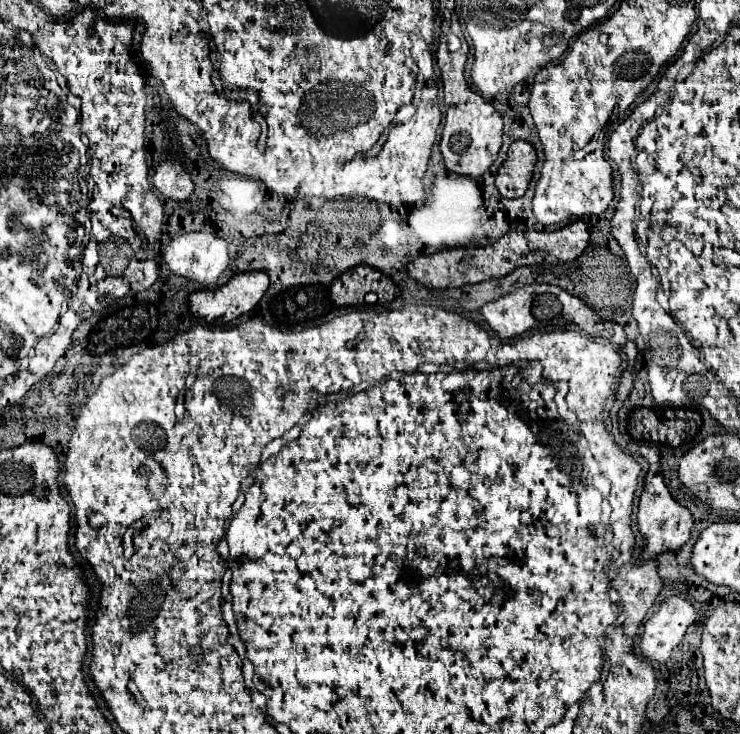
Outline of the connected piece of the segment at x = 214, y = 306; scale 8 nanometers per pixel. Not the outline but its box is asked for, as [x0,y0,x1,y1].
[188,271,268,325]

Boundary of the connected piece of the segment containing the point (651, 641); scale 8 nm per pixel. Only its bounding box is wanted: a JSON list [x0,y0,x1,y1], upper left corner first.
[640,597,696,665]

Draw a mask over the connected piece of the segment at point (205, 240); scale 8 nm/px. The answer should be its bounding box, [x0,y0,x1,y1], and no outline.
[162,231,230,285]

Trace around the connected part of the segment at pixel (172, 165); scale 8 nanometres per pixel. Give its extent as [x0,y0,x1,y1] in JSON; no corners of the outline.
[152,161,194,201]

